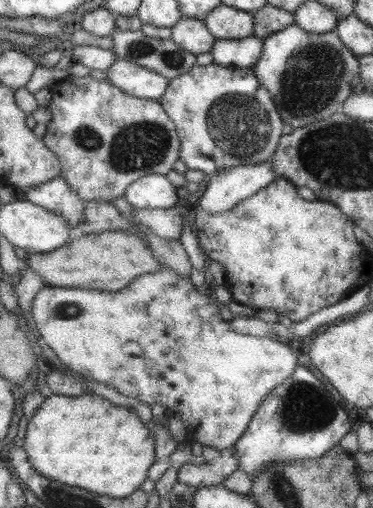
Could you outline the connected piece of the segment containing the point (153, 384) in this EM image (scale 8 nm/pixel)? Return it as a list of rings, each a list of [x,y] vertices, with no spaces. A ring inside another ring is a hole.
[[[165,267],[156,270],[154,274],[140,274],[140,277],[134,277],[134,280],[128,286],[124,286],[124,289],[118,292],[83,290],[76,289],[75,287],[58,288],[44,286],[34,296],[30,308],[32,308],[32,322],[34,322],[38,334],[44,340],[44,343],[48,344],[54,350],[54,354],[58,356],[58,360],[64,366],[68,366],[71,371],[78,373],[84,379],[102,382],[102,384],[114,388],[120,395],[138,399],[142,404],[150,407],[155,404],[165,406],[167,415],[179,416],[180,422],[188,434],[187,440],[189,442],[198,442],[202,447],[210,446],[216,451],[231,448],[234,442],[246,430],[246,426],[248,426],[252,415],[264,401],[264,398],[268,396],[273,388],[276,388],[284,379],[288,378],[298,364],[301,363],[301,356],[298,356],[298,352],[292,352],[292,348],[286,343],[277,342],[270,337],[257,338],[234,332],[229,327],[229,324],[226,324],[226,321],[220,318],[217,303],[212,302],[202,288],[193,286],[189,278],[188,280],[186,278],[180,278],[172,270]],[[70,304],[74,304],[78,308],[78,314],[76,316],[68,316],[66,306],[70,306]],[[133,342],[134,344],[138,344],[142,349],[140,356],[124,354],[122,346],[126,343]]]

